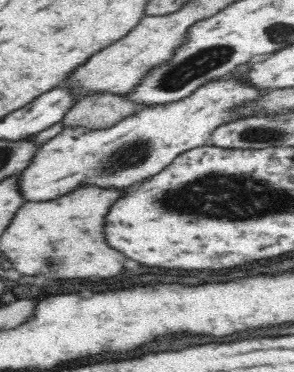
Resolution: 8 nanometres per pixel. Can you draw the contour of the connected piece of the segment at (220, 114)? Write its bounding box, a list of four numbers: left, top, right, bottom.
[17,63,270,201]

